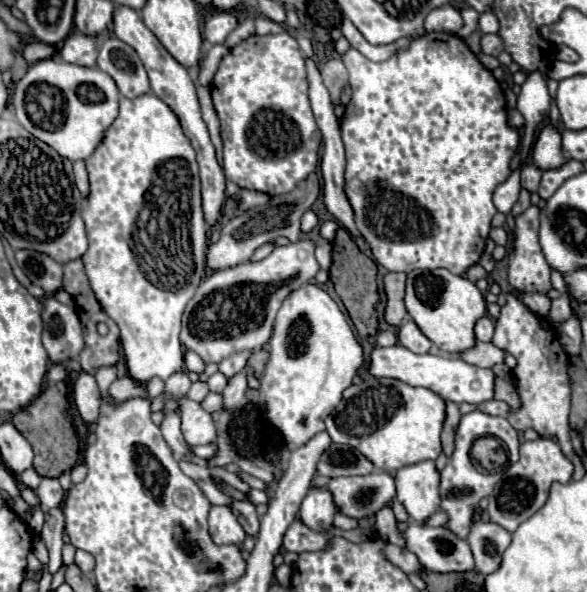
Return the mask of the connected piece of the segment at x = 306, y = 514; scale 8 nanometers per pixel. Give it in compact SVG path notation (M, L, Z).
M312 487L300 507L300 517L304 525L314 531L328 531L332 527L334 513L336 505L332 501L332 493L326 487Z

